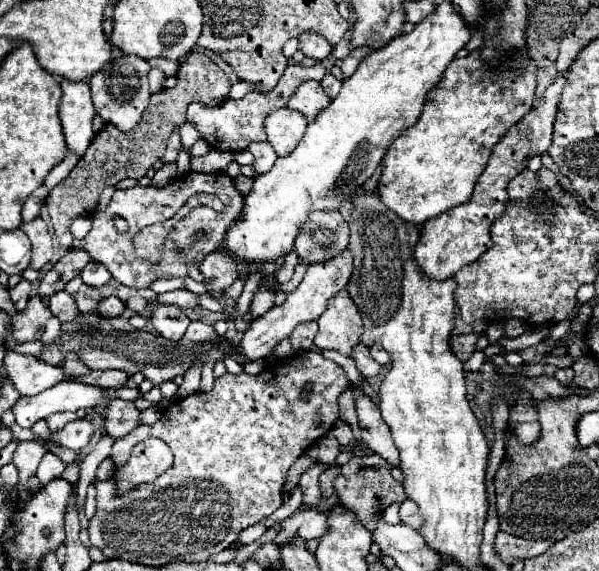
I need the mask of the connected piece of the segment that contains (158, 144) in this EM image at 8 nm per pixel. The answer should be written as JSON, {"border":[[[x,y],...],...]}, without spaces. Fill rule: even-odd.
{"border":[[[193,51],[187,55],[187,59],[179,65],[177,71],[177,85],[173,89],[163,89],[155,95],[151,95],[151,103],[147,111],[143,113],[143,119],[139,125],[129,133],[119,133],[117,129],[111,129],[111,125],[105,125],[93,139],[91,147],[87,149],[87,155],[75,165],[75,169],[69,173],[65,181],[61,181],[47,197],[45,205],[51,215],[51,223],[57,235],[57,241],[71,249],[73,247],[73,235],[71,235],[71,221],[77,217],[93,215],[97,209],[97,199],[103,193],[105,187],[115,185],[115,181],[121,179],[141,179],[155,161],[163,157],[167,139],[171,131],[179,125],[183,125],[183,115],[187,111],[187,105],[193,101],[199,103],[223,103],[229,97],[231,81],[227,75],[215,65],[205,53]]]}

